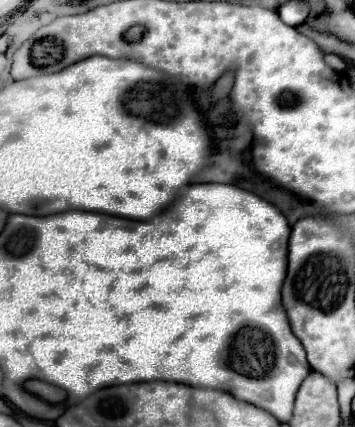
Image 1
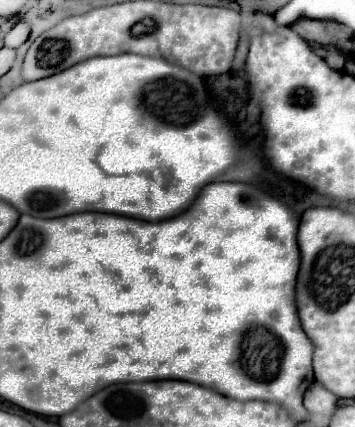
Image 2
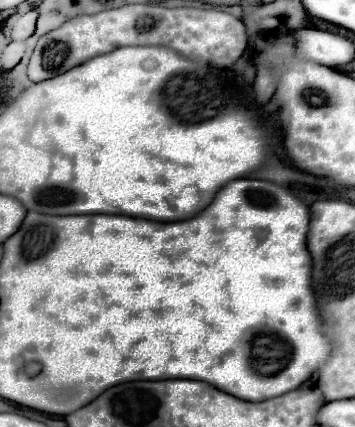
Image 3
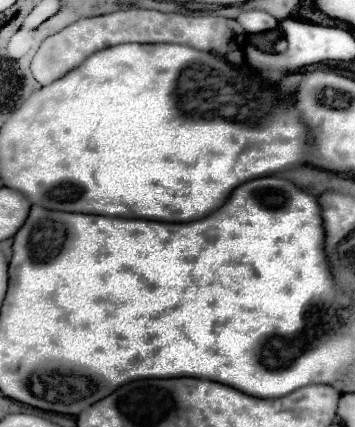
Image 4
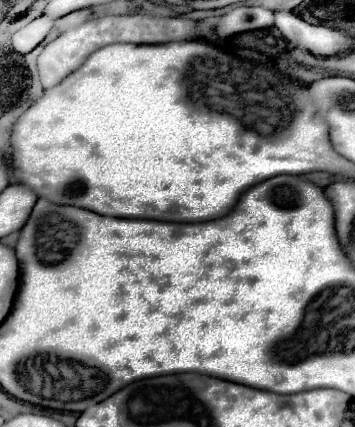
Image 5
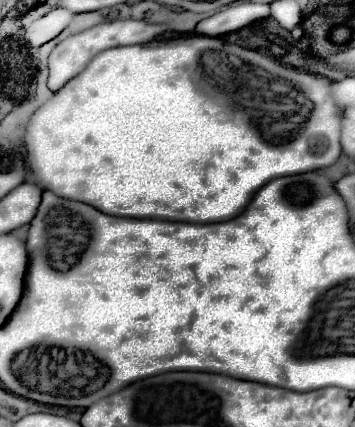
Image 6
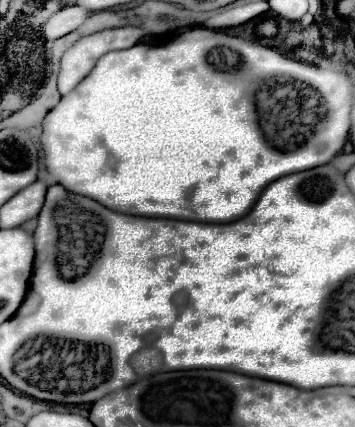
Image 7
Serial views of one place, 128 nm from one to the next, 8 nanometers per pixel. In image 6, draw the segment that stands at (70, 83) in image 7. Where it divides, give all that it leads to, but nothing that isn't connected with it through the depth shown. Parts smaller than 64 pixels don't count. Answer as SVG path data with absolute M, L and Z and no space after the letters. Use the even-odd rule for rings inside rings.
M112 20L112 22L102 22L96 24L84 32L72 34L66 40L62 40L48 56L48 88L52 92L60 90L70 78L74 78L76 74L80 74L86 66L88 60L92 60L92 56L96 56L102 50L114 48L114 46L128 46L128 44L146 44L152 42L154 38L158 38L160 34L164 34L168 30L166 24L148 24L144 20Z

